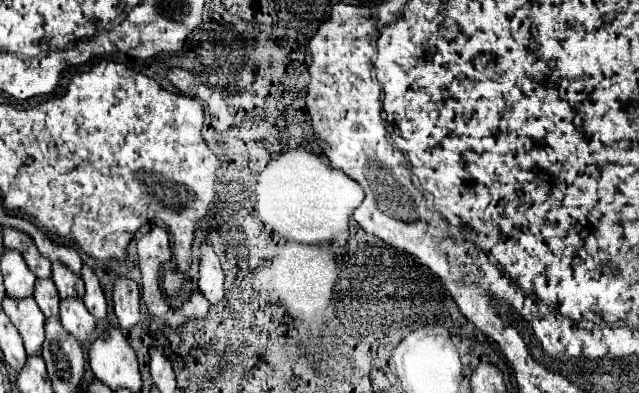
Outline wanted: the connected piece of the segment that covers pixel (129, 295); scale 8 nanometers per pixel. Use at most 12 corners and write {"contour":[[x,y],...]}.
{"contour":[[116,277],[112,307],[122,329],[140,321],[138,283]]}

